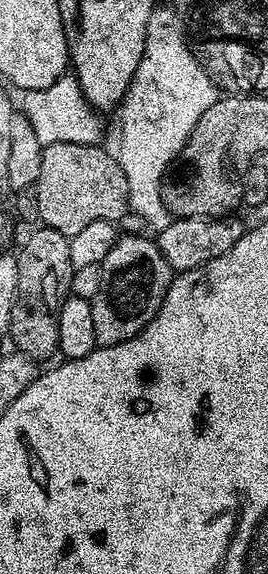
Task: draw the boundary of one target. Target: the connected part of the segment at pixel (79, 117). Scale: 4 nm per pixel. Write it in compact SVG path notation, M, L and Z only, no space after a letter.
M72 75L60 77L51 87L30 89L24 94L24 120L31 123L35 135L42 147L55 143L83 143L84 145L101 145L105 129L101 126L102 114L86 101L77 86L77 79Z

